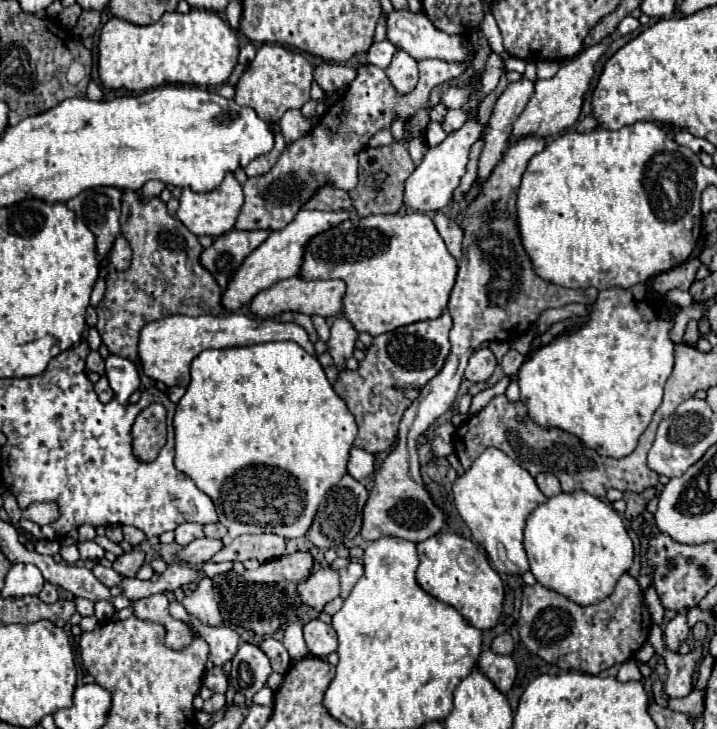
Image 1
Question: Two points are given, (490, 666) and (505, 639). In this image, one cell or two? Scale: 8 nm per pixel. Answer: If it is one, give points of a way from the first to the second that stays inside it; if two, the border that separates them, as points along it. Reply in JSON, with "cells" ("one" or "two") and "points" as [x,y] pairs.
{"cells":"two","points":[[488,647],[495,654],[505,656],[512,655]]}

